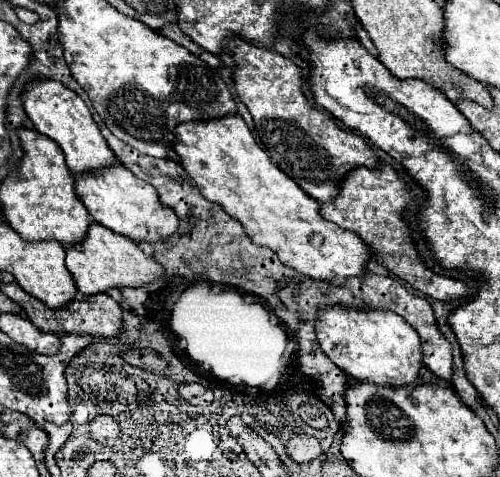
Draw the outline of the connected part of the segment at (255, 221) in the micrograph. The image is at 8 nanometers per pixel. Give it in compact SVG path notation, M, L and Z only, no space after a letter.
M236 114L222 120L210 120L210 122L184 122L176 128L178 142L174 146L174 152L180 156L180 164L188 172L188 176L196 182L200 194L220 204L232 218L238 218L246 230L246 234L260 246L270 248L276 252L276 256L296 272L322 280L322 282L334 282L342 284L346 278L358 276L366 272L368 262L372 260L370 248L360 242L360 238L354 232L342 230L334 222L328 222L320 216L320 204L318 200L310 198L288 174L278 170L276 164L264 154L264 150L256 144L250 128L246 122Z

